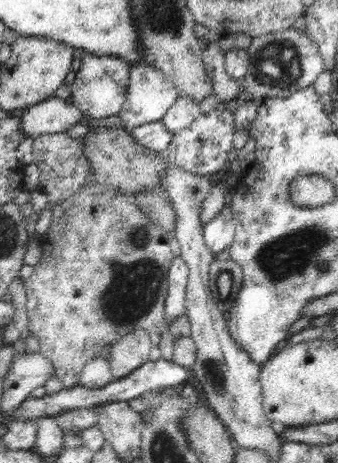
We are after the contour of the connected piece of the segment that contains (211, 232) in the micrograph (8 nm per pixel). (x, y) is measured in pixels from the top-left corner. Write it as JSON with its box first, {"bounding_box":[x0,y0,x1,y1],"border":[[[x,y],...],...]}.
{"bounding_box":[203,201,235,254],"border":[[[227,201],[220,212],[203,226],[203,239],[211,254],[220,254],[232,244],[235,226],[234,215]]]}

